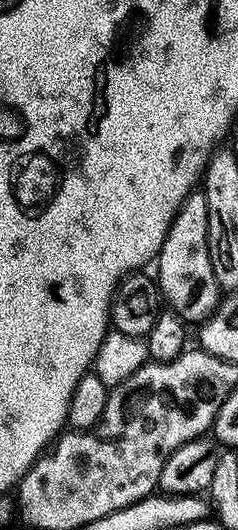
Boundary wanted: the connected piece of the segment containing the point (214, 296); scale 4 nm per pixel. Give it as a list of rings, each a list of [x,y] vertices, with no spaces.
[[[201,190],[190,192],[171,223],[169,234],[157,257],[159,276],[157,283],[170,311],[175,312],[188,325],[198,326],[215,312],[221,299],[221,289],[213,274],[209,258],[209,202]]]

